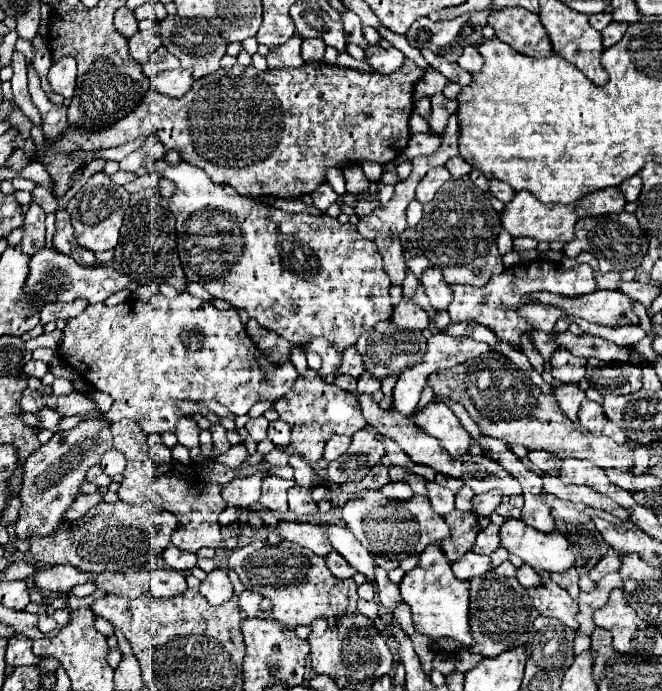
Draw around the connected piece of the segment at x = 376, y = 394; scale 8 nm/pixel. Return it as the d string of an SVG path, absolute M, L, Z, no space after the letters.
M364 371L357 379L356 396L358 397L361 394L369 395L376 402L379 402L384 396L381 390L381 383L368 371Z

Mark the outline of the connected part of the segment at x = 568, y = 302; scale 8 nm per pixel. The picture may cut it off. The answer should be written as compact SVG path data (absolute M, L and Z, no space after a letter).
M540 291L540 295L530 295L532 303L544 303L552 307L560 307L570 317L582 317L590 323L614 327L616 319L626 313L626 321L638 323L640 319L632 313L632 299L620 291L594 291L592 295L580 295L580 299L564 299L562 295L552 295L548 291Z

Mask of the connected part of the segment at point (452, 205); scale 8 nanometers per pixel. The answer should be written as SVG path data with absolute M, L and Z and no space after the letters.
M434 195L432 201L424 203L424 215L420 223L416 225L416 243L418 249L432 261L432 265L440 267L444 279L454 283L466 283L474 287L482 287L490 277L502 275L504 265L502 257L496 249L496 237L500 233L500 217L498 211L490 205L490 201L484 195Z

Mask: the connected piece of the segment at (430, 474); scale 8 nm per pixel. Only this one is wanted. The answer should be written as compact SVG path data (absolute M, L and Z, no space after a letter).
M370 425L368 427L362 427L362 429L366 429L366 431L372 431L382 443L384 443L384 449L386 449L386 457L388 457L388 461L392 463L392 465L402 465L402 467L406 467L408 471L412 471L412 473L416 473L416 475L422 475L424 479L428 479L428 481L434 481L434 483L440 483L440 485L448 485L452 491L458 491L462 485L464 485L464 481L462 479L452 479L450 475L440 475L440 471L432 471L430 467L424 467L424 465L418 465L418 463L414 463L394 441L390 441L390 439L386 439L384 435L380 435L376 429L372 429Z

